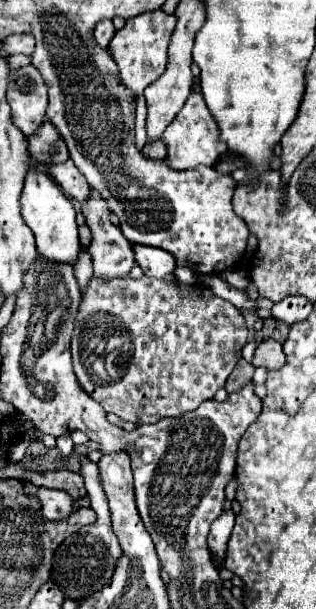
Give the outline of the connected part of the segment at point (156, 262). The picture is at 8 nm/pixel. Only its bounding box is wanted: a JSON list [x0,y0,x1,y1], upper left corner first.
[133,245,177,277]

